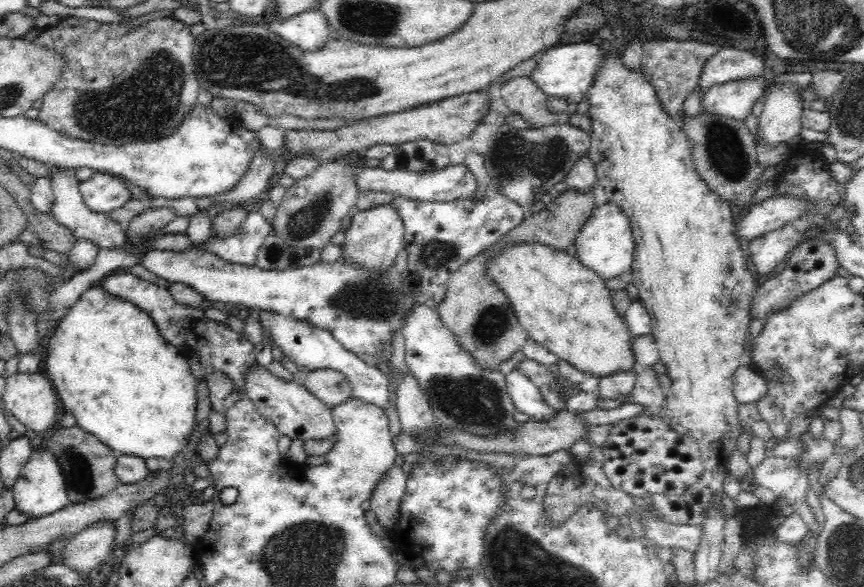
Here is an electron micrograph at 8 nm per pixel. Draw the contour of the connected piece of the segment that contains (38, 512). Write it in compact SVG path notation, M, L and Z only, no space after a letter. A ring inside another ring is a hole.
M33 452L26 461L20 470L18 479L12 484L14 509L25 514L27 518L35 519L68 506L71 502L68 498L65 479L52 453Z

